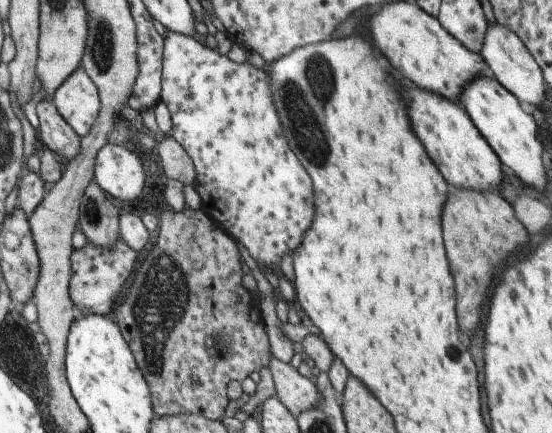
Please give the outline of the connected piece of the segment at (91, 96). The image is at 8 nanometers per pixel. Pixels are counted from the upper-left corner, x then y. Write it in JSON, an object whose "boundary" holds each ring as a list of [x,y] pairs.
{"boundary":[[[80,65],[57,87],[51,103],[57,114],[79,138],[91,130],[100,111],[97,89]]]}

